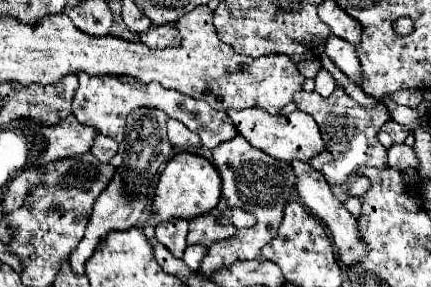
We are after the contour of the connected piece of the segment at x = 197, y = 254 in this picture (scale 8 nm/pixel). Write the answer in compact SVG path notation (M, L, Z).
M189 245L189 247L185 249L183 261L185 261L185 265L187 265L191 271L199 271L199 263L201 263L201 259L205 257L205 253L207 253L205 247L201 249L199 245Z

